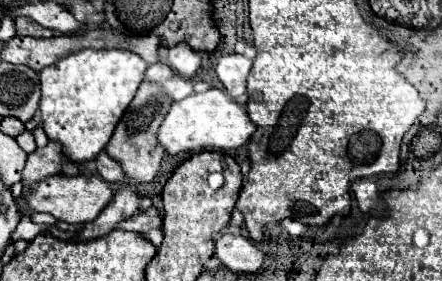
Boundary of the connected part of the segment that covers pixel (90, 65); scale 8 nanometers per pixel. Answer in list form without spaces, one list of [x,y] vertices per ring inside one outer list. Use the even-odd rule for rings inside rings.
[[[82,49],[46,67],[40,73],[40,115],[48,139],[58,141],[62,153],[74,163],[96,159],[110,141],[122,113],[134,99],[146,67],[148,63],[136,53],[122,49]]]

